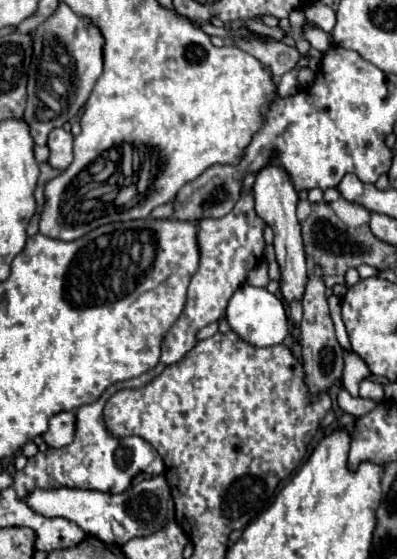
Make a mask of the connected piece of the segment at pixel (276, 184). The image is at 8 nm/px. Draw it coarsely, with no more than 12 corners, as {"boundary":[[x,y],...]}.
{"boundary":[[278,166],[256,176],[256,214],[274,230],[280,292],[308,282],[298,194]]}

